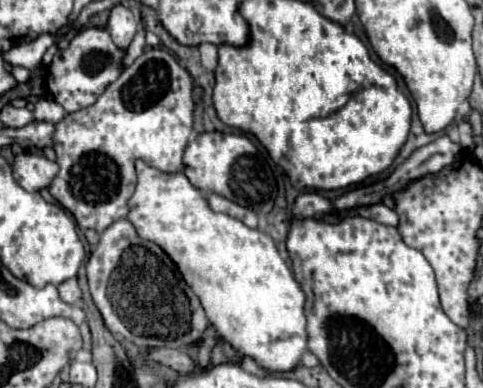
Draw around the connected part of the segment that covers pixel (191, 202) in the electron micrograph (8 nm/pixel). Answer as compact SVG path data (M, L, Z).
M137 160L137 188L129 200L129 206L131 212L127 214L127 220L135 226L141 238L161 246L179 266L185 282L199 296L209 322L217 328L225 342L229 342L243 356L253 358L269 372L291 372L301 366L303 354L309 352L305 292L281 258L271 236L247 228L237 218L213 212L205 200L205 194L191 186L185 174L165 174L141 160Z

